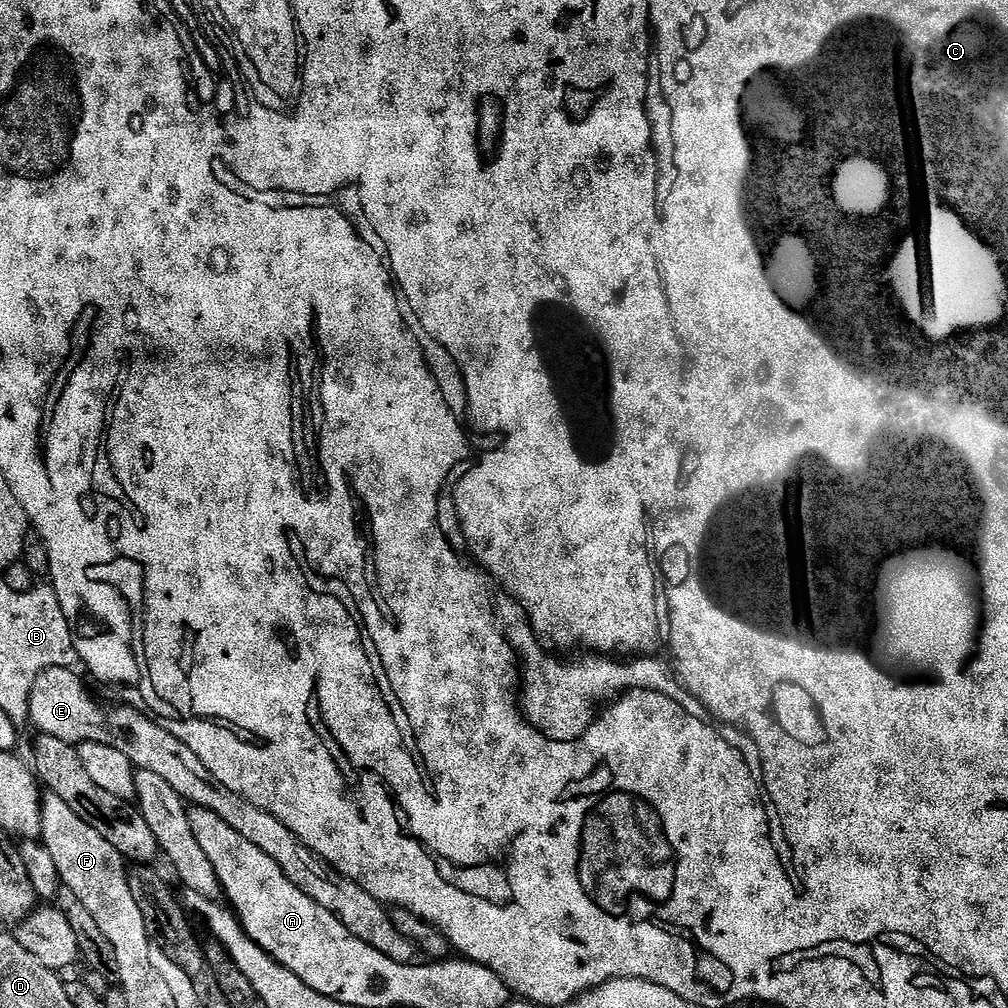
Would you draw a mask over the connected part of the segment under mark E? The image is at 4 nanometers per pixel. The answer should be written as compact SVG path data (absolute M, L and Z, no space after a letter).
M51 668L44 672L28 703L30 720L36 723L37 733L62 738L62 742L73 746L102 744L122 750L122 754L126 754L126 758L130 758L137 769L166 778L166 782L170 782L170 786L174 786L176 793L189 805L218 814L226 823L234 826L238 834L254 842L258 850L270 854L270 858L278 862L286 878L290 878L298 890L318 902L318 906L333 912L352 933L362 938L362 942L374 946L386 954L386 958L394 958L394 962L410 964L417 959L417 944L406 938L398 926L394 926L385 905L373 898L358 882L346 878L335 866L314 854L314 850L304 845L281 820L274 818L274 814L254 806L254 802L242 798L242 794L234 794L234 790L224 786L206 768L206 762L202 762L202 758L198 758L190 746L186 746L159 719L136 708L107 708L99 704L92 697L91 690L84 685L83 678L72 668Z

